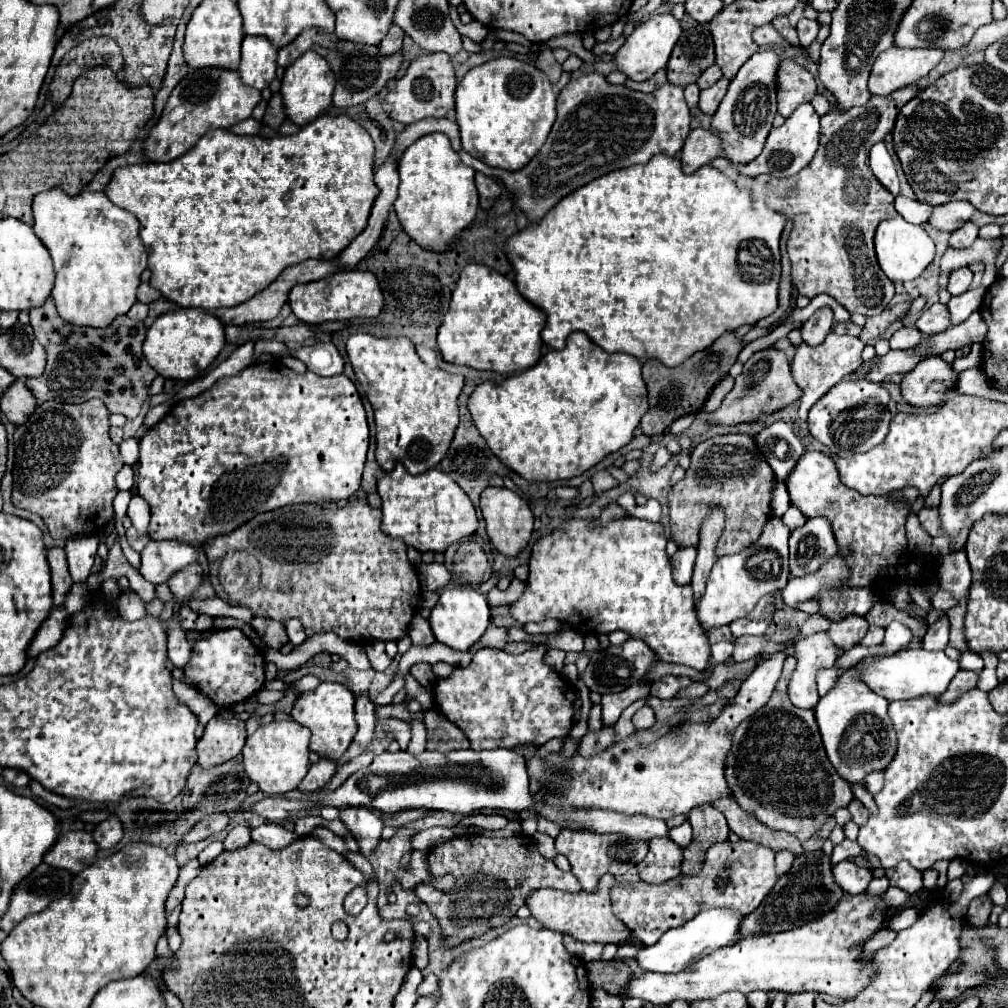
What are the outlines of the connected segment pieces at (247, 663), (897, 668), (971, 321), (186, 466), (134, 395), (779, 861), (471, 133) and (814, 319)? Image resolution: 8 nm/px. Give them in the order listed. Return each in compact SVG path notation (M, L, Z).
M239 629L211 631L191 645L191 659L183 667L185 683L211 699L219 709L233 709L265 685L265 657Z
M903 649L895 655L875 659L861 671L861 681L879 693L887 701L911 699L919 695L943 695L955 673L959 671L959 663L949 659L943 651L925 651L925 649Z
M975 311L961 325L949 327L947 331L943 331L939 335L933 335L933 337L925 337L923 345L929 345L935 355L941 355L947 349L961 349L965 345L983 343L985 335L987 335L987 325L981 319L981 315Z
M259 361L249 367L245 367L241 373L233 377L221 377L211 389L205 393L179 401L155 427L151 427L145 437L141 439L141 457L139 457L139 479L137 479L137 493L149 503L151 507L151 523L149 523L149 537L153 541L179 541L189 545L203 545L207 539L231 533L251 517L273 511L277 507L285 507L291 503L333 503L333 501L345 501L349 499L359 487L361 487L361 473L365 465L365 455L369 447L369 427L365 409L361 403L361 397L357 393L357 387L353 381L345 375L333 375L333 377L321 377L313 375L311 371L295 373L289 367L285 367L281 361Z
M51 299L29 313L35 337L47 351L45 373L25 381L39 403L83 403L99 397L111 413L121 413L127 419L135 419L139 415L141 405L149 395L149 385L157 377L141 349L147 333L143 321L133 321L127 315L121 315L105 329L77 327L59 317Z
M781 851L781 853L777 853L777 857L775 857L775 865L777 865L777 877L783 877L785 873L789 873L789 869L791 869L791 865L793 865L793 855L789 853L789 851Z
M511 57L491 59L467 71L455 91L455 113L463 149L489 167L523 169L545 143L557 117L557 93L533 65Z
M823 307L823 309L815 311L801 327L803 343L807 343L807 345L823 343L827 333L831 331L831 321L833 321L833 311L829 307Z

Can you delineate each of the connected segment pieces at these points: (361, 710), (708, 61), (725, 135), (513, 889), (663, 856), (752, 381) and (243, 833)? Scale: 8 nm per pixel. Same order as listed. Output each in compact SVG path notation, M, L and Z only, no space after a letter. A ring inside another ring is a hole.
M357 697L357 701L355 701L355 719L357 719L359 731L355 735L355 741L361 747L367 747L371 743L371 737L373 737L373 729L375 729L375 713L373 713L373 709L375 709L375 705L369 699Z
M685 15L681 19L681 27L683 33L673 47L671 59L667 63L667 77L669 83L687 87L689 83L695 83L707 67L715 63L715 51L707 25L701 25Z
M761 49L755 53L735 75L731 81L727 95L723 97L719 109L713 115L711 131L721 139L721 147L725 157L733 165L747 165L753 159L759 157L763 151L765 139L771 131L773 117L777 113L777 101L775 101L775 73L779 67L779 55L775 49Z
M485 835L457 837L431 849L427 855L427 867L431 877L455 877L455 887L449 893L435 889L431 883L419 883L413 889L413 893L439 921L445 947L457 947L463 941L477 939L489 929L509 923L517 915L517 909L525 905L529 893L535 889L551 887L569 893L583 891L577 877L571 871L559 871L553 859L545 859L537 851L535 841L527 835L515 835L507 839Z
M653 837L649 841L649 853L637 867L641 881L645 883L665 883L681 875L683 849L669 837Z
M763 349L751 355L751 359L743 365L743 373L735 379L735 387L727 393L721 407L707 417L711 425L739 425L739 423L755 423L765 419L767 415L791 405L801 397L801 389L791 377L789 361L783 351Z
M237 825L237 827L233 827L229 831L227 839L223 841L223 847L225 847L225 851L235 851L235 849L241 849L241 847L245 847L249 843L251 843L251 831L249 831L249 827Z

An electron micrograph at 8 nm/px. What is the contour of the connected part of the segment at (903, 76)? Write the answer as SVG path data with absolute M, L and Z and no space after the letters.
M897 49L883 51L871 69L869 91L889 95L925 77L943 59L943 49Z

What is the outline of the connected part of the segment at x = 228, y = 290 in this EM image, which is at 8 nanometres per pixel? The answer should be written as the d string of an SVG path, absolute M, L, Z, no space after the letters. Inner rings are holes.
M321 115L313 123L305 125L297 135L289 137L273 137L263 139L257 135L235 135L227 129L215 129L209 131L205 137L197 141L197 145L185 153L183 157L169 161L169 163L141 163L141 165L125 165L113 173L113 181L105 187L105 195L121 209L131 211L139 221L139 237L149 253L149 269L151 269L151 287L161 291L169 301L177 303L179 307L195 307L213 311L217 307L227 305L239 305L247 299L251 299L255 293L263 291L269 283L273 283L279 273L295 263L307 261L307 259L337 259L339 253L367 227L367 219L373 207L373 201L377 199L379 191L373 179L375 159L373 159L373 141L371 135L353 119L347 115Z

